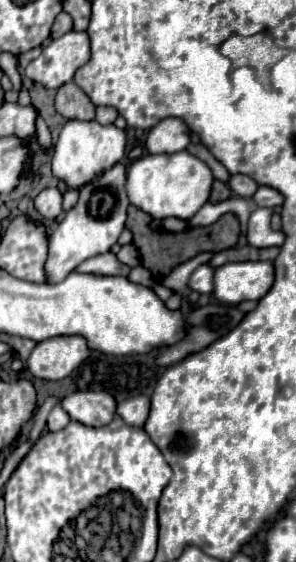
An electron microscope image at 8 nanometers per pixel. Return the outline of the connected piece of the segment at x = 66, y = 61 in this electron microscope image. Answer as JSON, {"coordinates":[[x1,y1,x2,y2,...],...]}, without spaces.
{"coordinates":[[70,31,42,49,42,55,26,67,24,75,46,89,58,89,72,81,78,67,90,59,86,31]]}

